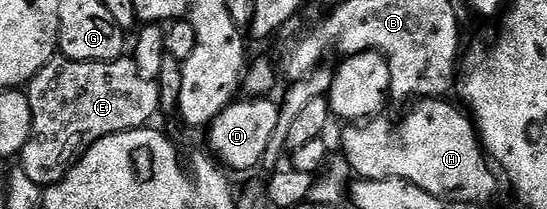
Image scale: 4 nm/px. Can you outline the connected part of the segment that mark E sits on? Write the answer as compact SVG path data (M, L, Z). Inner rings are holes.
M56 57L51 59L45 65L45 69L41 69L41 73L37 73L37 77L31 79L25 88L25 94L29 101L29 107L33 113L33 129L31 130L32 139L25 145L25 149L21 152L21 168L29 175L29 179L35 182L42 189L46 189L59 183L68 173L72 171L79 163L80 157L86 153L97 141L101 141L105 137L109 137L113 133L121 133L122 131L136 131L138 127L148 126L152 121L151 118L155 114L160 114L159 103L159 84L154 79L146 79L141 77L141 73L137 69L134 58L120 57L118 59L110 59L107 63L86 63L85 61L73 61Z

